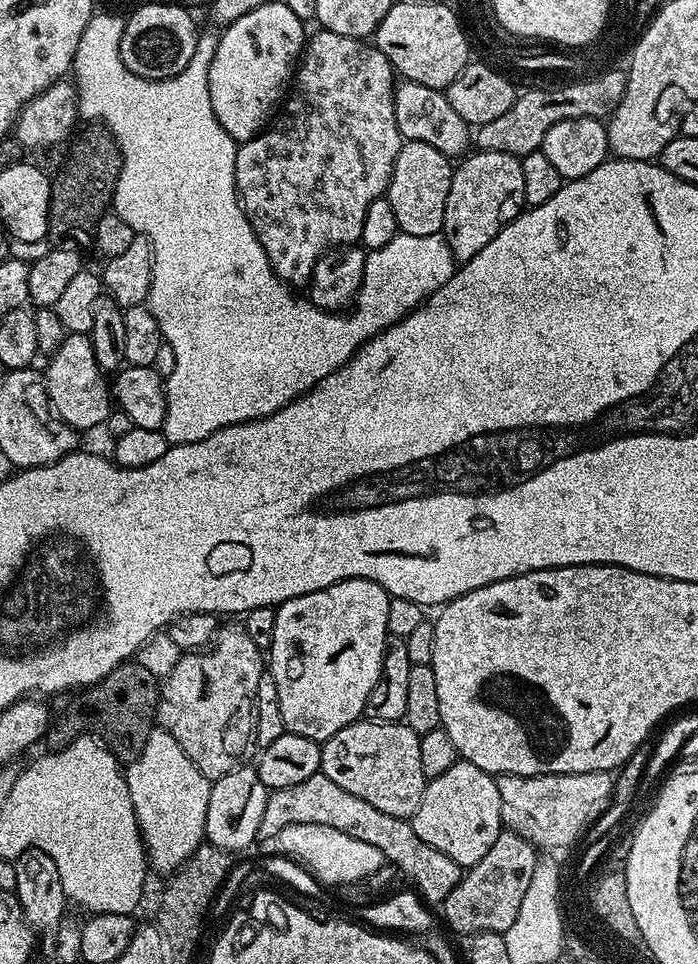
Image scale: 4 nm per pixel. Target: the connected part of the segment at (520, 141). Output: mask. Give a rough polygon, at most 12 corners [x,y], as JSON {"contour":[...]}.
{"contour":[[627,73],[572,88],[521,91],[479,125],[481,152],[523,158],[570,118],[609,117]]}

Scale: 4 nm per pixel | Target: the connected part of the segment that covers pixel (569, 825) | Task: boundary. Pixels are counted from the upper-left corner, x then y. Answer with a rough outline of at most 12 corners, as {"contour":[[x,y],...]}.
{"contour":[[612,772],[497,776],[503,827],[570,847],[605,812]]}

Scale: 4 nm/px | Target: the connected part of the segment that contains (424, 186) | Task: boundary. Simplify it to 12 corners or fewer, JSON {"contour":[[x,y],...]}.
{"contour":[[401,143],[386,193],[400,232],[443,229],[453,161]]}

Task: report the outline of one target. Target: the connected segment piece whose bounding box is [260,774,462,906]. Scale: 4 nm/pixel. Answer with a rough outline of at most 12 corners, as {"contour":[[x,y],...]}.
{"contour":[[323,774],[269,791],[260,836],[321,823],[376,846],[436,906],[462,875],[408,820]]}

